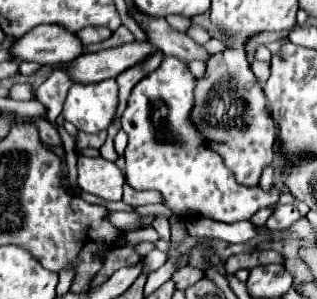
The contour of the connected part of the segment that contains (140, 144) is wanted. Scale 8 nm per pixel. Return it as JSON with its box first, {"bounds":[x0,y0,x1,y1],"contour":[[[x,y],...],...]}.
{"bounds":[121,57,281,223],"contour":[[[165,57],[159,71],[149,73],[135,85],[121,117],[123,131],[129,135],[129,145],[123,155],[127,181],[133,189],[161,191],[165,205],[179,217],[203,215],[223,223],[249,219],[257,209],[274,205],[281,192],[275,187],[265,193],[261,187],[239,185],[233,173],[223,165],[223,159],[207,149],[189,121],[193,87],[195,77],[189,67],[175,57]]]}

